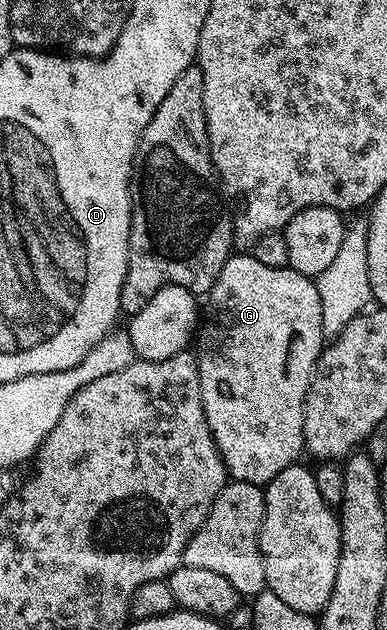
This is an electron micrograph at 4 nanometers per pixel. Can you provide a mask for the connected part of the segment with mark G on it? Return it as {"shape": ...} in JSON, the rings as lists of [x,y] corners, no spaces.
{"shape":[[[235,252],[228,258],[225,268],[221,268],[221,276],[217,276],[205,301],[207,315],[202,315],[202,329],[197,334],[205,420],[209,420],[213,440],[227,465],[228,475],[236,482],[266,487],[277,472],[285,472],[285,468],[296,465],[300,461],[299,453],[302,455],[305,450],[303,405],[325,345],[321,299],[315,282],[308,275],[298,274],[287,266],[268,268],[250,252]]]}

